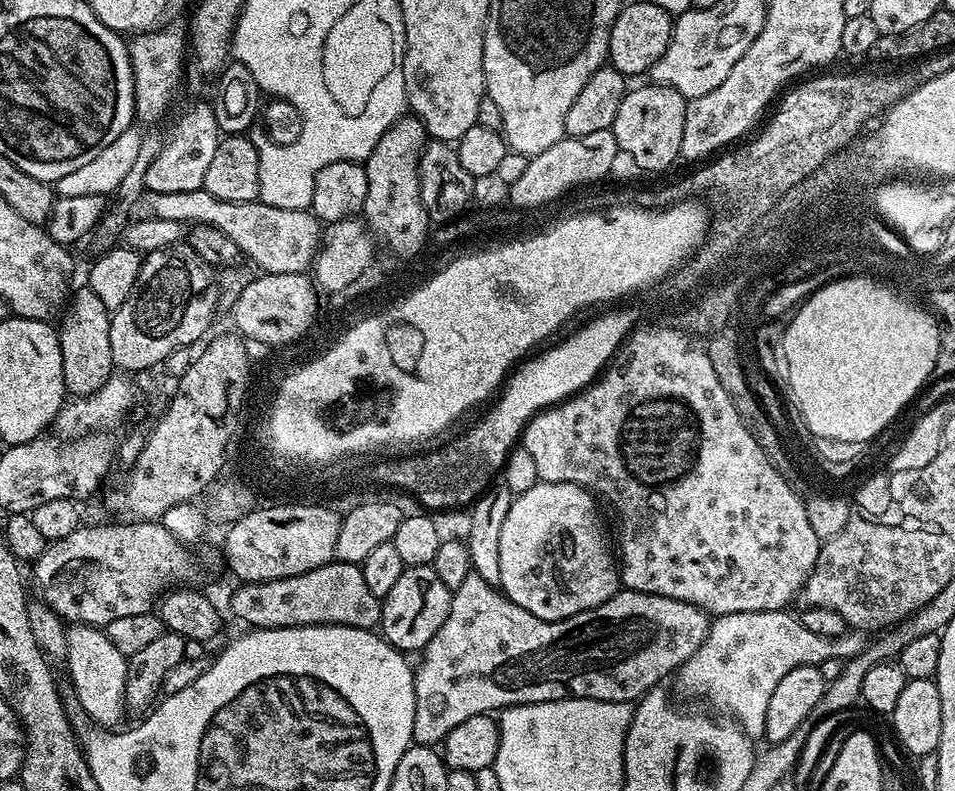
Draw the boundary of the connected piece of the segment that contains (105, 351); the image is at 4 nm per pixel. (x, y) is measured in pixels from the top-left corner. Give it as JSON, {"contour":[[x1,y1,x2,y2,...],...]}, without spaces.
{"contour":[[84,284,71,293,57,331,59,349,62,350,64,388,69,395,89,396,112,375,114,365,110,354,110,320,111,311,92,288]]}

